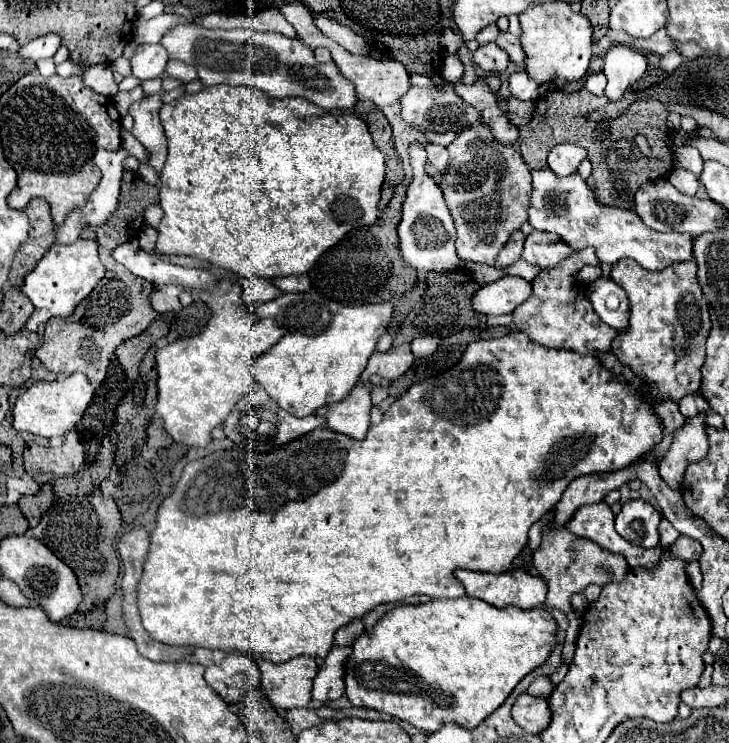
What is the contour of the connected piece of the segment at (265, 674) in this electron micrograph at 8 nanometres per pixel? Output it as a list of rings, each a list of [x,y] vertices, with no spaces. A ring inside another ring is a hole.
[[[294,657],[286,663],[268,663],[256,659],[260,681],[272,705],[282,709],[306,707],[312,699],[312,681],[316,677],[316,661],[312,657]]]

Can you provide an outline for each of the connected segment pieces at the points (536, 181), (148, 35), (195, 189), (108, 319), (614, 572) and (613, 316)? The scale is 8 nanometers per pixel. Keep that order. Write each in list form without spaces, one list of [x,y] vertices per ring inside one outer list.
[[[550,167],[532,171],[532,195],[528,207],[528,223],[536,231],[548,231],[560,235],[568,247],[580,251],[584,247],[594,247],[600,263],[614,265],[628,257],[640,263],[644,269],[658,271],[676,261],[692,259],[692,235],[688,233],[662,233],[646,227],[632,209],[606,207],[596,199],[596,193],[588,183],[572,173],[568,177],[558,177]]]
[[[162,13],[148,21],[144,19],[136,19],[134,25],[134,41],[136,43],[158,43],[158,39],[164,35],[164,31],[168,31],[172,27],[172,23],[178,23],[176,15],[168,15]]]
[[[214,85],[196,95],[184,95],[178,101],[164,105],[160,109],[162,127],[168,139],[168,159],[160,177],[160,205],[164,209],[164,217],[158,225],[156,249],[164,255],[184,255],[198,257],[210,265],[222,267],[242,277],[260,277],[260,279],[276,279],[288,275],[302,275],[312,269],[318,257],[336,245],[348,231],[364,225],[374,225],[378,221],[378,201],[380,189],[384,183],[384,155],[374,145],[368,125],[354,113],[344,109],[326,111],[316,107],[304,97],[284,97],[274,99],[256,87],[230,87],[230,85]]]
[[[100,255],[100,261],[102,265],[106,265],[104,279],[86,299],[78,303],[74,315],[64,319],[48,319],[44,329],[44,343],[40,345],[40,349],[36,349],[36,357],[48,371],[62,375],[72,375],[80,371],[94,385],[100,385],[106,379],[108,365],[115,358],[116,347],[122,345],[126,339],[140,335],[158,315],[150,305],[152,283],[132,275],[110,255]]]
[[[562,527],[562,529],[548,529],[546,533],[542,533],[542,545],[534,551],[532,563],[534,563],[536,571],[538,571],[538,575],[548,585],[546,603],[550,607],[562,609],[568,615],[568,619],[570,619],[564,645],[574,643],[578,639],[578,631],[580,631],[580,617],[574,615],[574,611],[570,607],[570,597],[574,593],[582,593],[590,583],[604,585],[604,583],[610,583],[610,581],[622,581],[624,575],[630,569],[622,555],[610,553],[610,551],[602,549],[600,545],[596,545],[590,539],[576,537],[566,527]]]
[[[602,277],[590,283],[586,293],[594,305],[594,311],[600,315],[604,323],[608,323],[618,331],[628,329],[628,315],[630,315],[628,297],[620,285],[616,285],[610,277]]]

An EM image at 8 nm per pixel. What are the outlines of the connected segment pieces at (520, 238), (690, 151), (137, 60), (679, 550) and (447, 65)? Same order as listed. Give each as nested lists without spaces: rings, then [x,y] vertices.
[[[516,231],[510,241],[506,243],[506,247],[500,251],[500,255],[496,257],[496,267],[508,267],[510,263],[518,261],[522,255],[522,247],[524,247],[524,235],[520,231]]]
[[[694,147],[680,149],[680,151],[674,155],[674,167],[692,171],[696,177],[700,177],[700,171],[702,171],[702,159],[700,159],[698,149],[694,149]]]
[[[140,45],[130,63],[132,63],[132,73],[138,79],[142,81],[154,79],[164,73],[168,63],[168,53],[164,51],[162,45]]]
[[[680,537],[672,547],[670,547],[672,555],[678,555],[684,561],[698,561],[702,555],[702,547],[700,543],[696,543],[694,539],[688,537]]]
[[[446,57],[442,63],[442,77],[450,83],[456,83],[462,77],[462,61],[460,57]]]

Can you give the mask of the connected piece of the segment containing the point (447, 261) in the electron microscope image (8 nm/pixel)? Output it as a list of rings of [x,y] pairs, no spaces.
[[[420,143],[410,145],[410,165],[414,171],[414,181],[410,183],[408,197],[402,207],[402,223],[398,227],[398,237],[400,237],[400,253],[406,263],[410,263],[418,273],[428,273],[428,271],[458,271],[464,267],[460,259],[456,259],[456,249],[454,249],[454,239],[456,239],[456,229],[454,221],[444,205],[442,189],[438,187],[436,179],[426,173],[426,161],[428,153]]]

